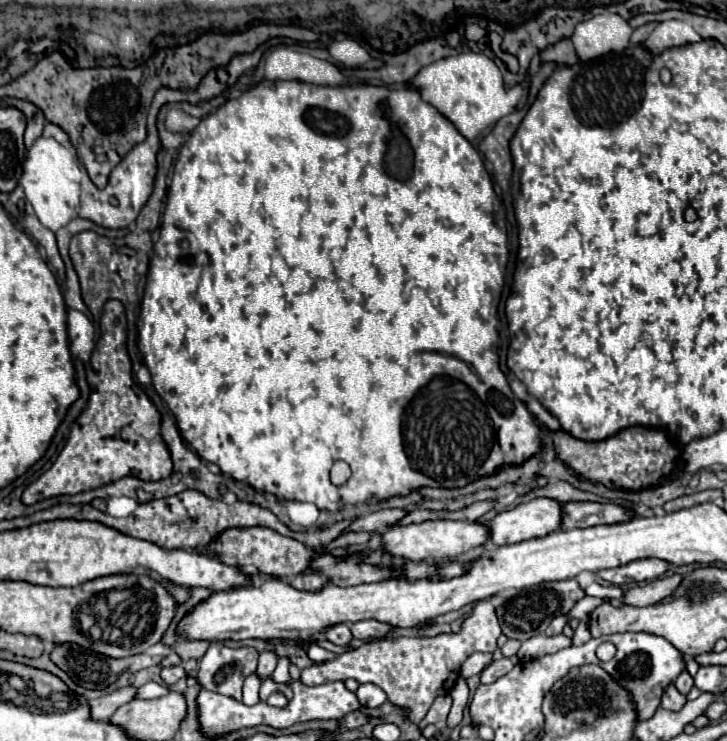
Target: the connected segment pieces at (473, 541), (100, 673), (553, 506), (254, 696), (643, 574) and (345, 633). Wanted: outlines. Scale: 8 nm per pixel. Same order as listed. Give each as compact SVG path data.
M427 520L423 524L409 526L391 526L383 530L383 548L399 558L407 560L451 560L461 554L467 554L489 542L489 528L485 524L475 524L467 520Z
M63 644L63 646L55 646L51 652L51 660L63 670L67 672L79 686L89 688L89 690L105 690L111 684L117 682L117 678L123 672L137 672L143 668L149 668L153 665L158 665L164 656L151 656L149 654L135 654L135 656L127 656L127 658L107 658L89 650L83 650L77 644Z
M535 498L527 504L515 506L513 510L497 514L489 528L491 540L497 546L549 536L549 532L557 532L561 528L561 502L553 498Z
M257 674L247 676L247 680L243 684L243 702L249 706L259 702L259 678L257 678Z
M633 560L625 566L617 566L611 570L601 570L597 572L603 580L609 584L633 584L633 582L647 582L653 578L663 576L663 572L671 570L665 560Z
M339 624L339 626L333 626L333 628L325 630L325 638L331 640L333 644L341 646L341 648L349 648L349 644L353 640L353 634L349 632L347 624Z

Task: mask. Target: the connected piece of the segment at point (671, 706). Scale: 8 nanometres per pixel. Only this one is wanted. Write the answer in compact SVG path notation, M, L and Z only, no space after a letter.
M669 686L667 692L665 692L663 698L661 698L661 706L663 706L665 710L671 710L671 712L679 712L685 704L687 704L687 698L685 698L683 694L679 694L675 686Z

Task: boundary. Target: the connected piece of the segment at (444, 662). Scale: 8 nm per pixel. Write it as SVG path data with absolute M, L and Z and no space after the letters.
M481 600L471 616L463 622L459 634L441 634L437 638L417 638L417 636L399 636L399 638L385 638L385 640L369 640L359 648L347 650L335 660L313 664L301 670L301 682L305 686L319 686L325 682L337 682L355 678L359 684L371 682L379 686L389 702L401 710L409 722L419 724L437 696L445 696L453 690L453 684L459 678L461 664L473 652L495 652L497 640L501 636L501 628L497 622L495 606L491 600Z

